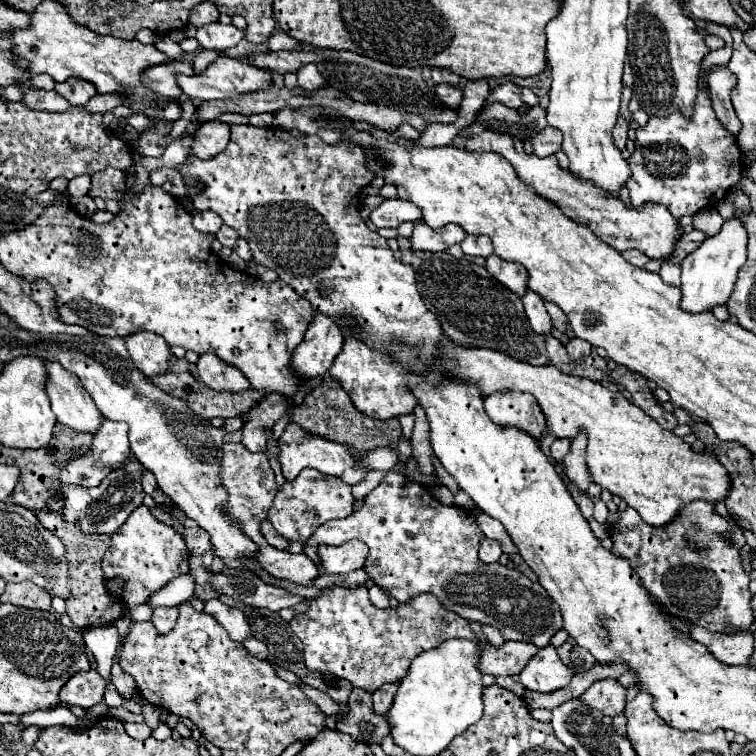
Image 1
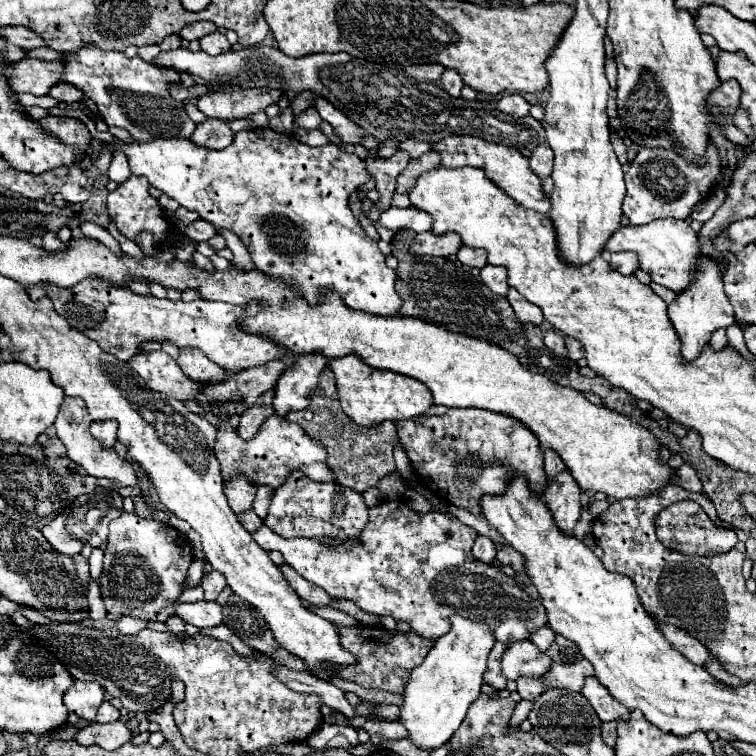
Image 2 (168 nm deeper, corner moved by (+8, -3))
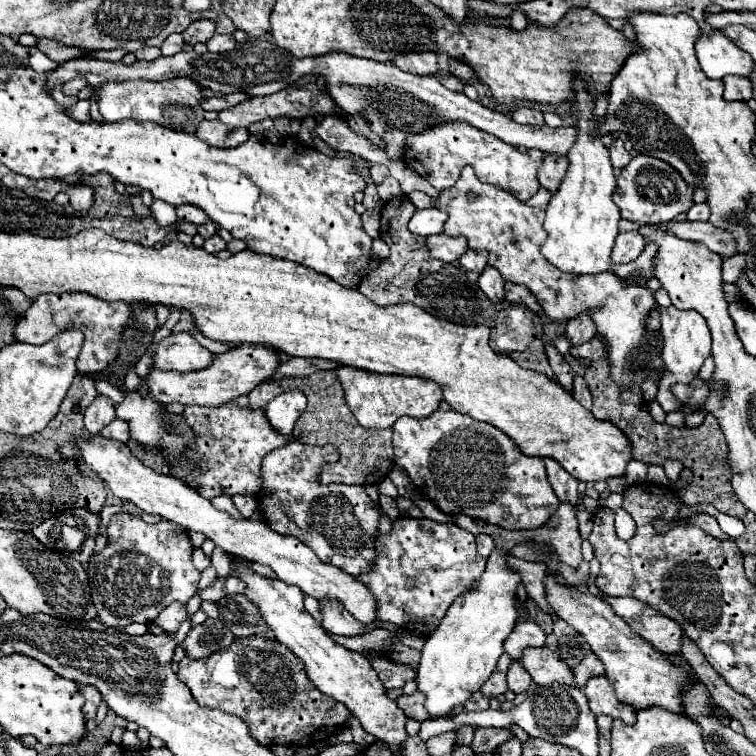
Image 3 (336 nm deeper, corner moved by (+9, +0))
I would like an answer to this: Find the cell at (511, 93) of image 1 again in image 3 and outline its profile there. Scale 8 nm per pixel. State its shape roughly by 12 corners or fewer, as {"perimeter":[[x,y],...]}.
{"perimeter":[[515,107],[511,117],[525,125],[543,125],[543,113],[533,107]]}

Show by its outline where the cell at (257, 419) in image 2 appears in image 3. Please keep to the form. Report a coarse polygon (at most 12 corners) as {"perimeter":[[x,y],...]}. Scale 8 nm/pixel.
{"perimeter":[[333,371],[265,381],[263,409],[292,389],[307,395],[293,437],[335,445],[323,483],[373,485],[393,467],[393,429],[363,429]]}

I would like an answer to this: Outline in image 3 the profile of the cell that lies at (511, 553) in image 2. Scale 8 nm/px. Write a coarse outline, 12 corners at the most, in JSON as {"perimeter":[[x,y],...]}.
{"perimeter":[[507,557],[529,597],[553,615],[545,599],[545,565]]}

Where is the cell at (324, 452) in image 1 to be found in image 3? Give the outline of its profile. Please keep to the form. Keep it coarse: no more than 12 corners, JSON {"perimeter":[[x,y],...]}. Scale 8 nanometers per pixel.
{"perimeter":[[187,405],[197,443],[171,475],[209,501],[257,495],[293,439],[263,409]]}

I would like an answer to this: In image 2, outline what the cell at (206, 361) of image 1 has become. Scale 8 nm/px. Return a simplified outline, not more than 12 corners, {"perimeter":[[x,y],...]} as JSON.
{"perimeter":[[196,348],[180,350],[176,358],[186,376],[216,384],[226,378],[218,364]]}

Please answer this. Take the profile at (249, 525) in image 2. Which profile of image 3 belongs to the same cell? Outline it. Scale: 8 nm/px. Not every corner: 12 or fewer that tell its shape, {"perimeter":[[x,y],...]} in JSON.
{"perimeter":[[235,497],[233,503],[247,519],[257,507],[255,497]]}

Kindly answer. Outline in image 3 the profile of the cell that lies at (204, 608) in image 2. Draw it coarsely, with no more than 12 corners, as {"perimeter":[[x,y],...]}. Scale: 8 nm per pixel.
{"perimeter":[[171,603],[159,613],[155,625],[175,633],[187,619],[185,603]]}

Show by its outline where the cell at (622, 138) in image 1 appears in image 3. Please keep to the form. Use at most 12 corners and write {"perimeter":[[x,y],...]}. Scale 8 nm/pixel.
{"perimeter":[[617,137],[611,143],[611,161],[623,169],[631,155],[623,141]]}

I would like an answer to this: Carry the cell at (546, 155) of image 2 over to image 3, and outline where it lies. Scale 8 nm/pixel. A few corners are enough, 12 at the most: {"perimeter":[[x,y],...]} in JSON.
{"perimeter":[[545,153],[537,179],[553,193],[567,171],[565,157]]}

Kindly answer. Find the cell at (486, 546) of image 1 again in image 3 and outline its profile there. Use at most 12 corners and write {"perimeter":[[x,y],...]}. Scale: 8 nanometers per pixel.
{"perimeter":[[477,535],[477,553],[489,557],[495,543],[489,535]]}

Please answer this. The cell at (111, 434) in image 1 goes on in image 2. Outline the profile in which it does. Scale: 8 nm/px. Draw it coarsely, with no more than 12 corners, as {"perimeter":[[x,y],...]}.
{"perimeter":[[98,420],[90,424],[104,448],[116,442],[114,420]]}

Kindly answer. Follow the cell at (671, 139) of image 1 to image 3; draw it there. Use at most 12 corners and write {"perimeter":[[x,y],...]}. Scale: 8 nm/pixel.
{"perimeter":[[637,155],[615,203],[637,225],[667,223],[693,205],[669,163]]}

